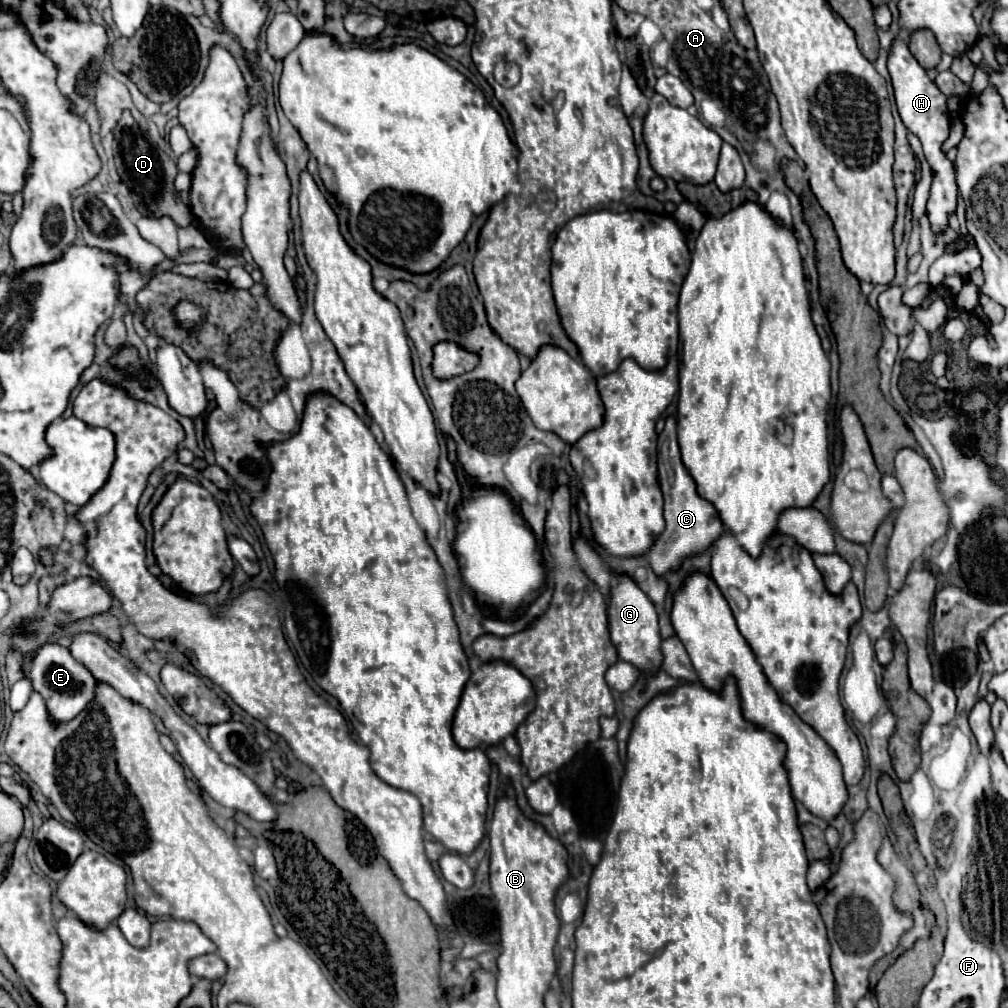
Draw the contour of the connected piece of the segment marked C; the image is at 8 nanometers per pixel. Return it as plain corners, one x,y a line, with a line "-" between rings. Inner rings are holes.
674,416
666,418
664,432
658,436
658,474
660,474
660,488
664,494
666,530
652,544
646,558
654,568
654,572
662,576
664,572
678,568
682,564
682,558
706,550
724,532
724,524
718,516
718,510
706,498
698,496
694,478
690,476
690,472
686,472
686,466
682,464
678,440
676,440

